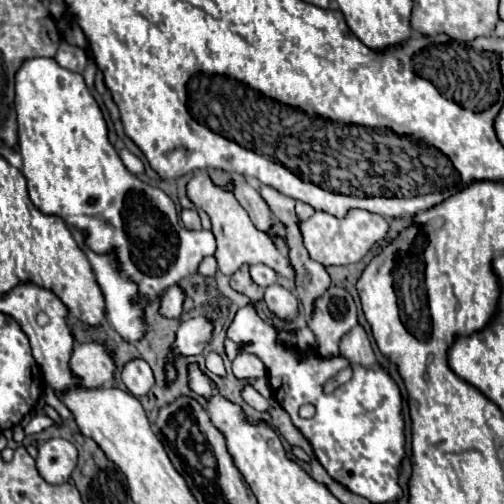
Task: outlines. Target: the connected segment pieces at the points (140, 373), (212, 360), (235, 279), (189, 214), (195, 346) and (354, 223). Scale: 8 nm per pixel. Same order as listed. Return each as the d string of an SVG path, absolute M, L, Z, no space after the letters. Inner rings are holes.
M132 359L122 369L122 381L132 395L140 397L146 395L154 385L154 375L144 359Z
M208 353L208 355L206 355L206 369L208 369L210 373L214 373L214 375L224 375L224 373L226 373L222 359L220 359L218 355L214 355L214 353Z
M242 265L232 277L230 277L230 285L232 289L236 289L238 293L254 293L254 301L260 301L264 297L264 289L258 287L250 273L248 273L248 265Z
M184 209L184 211L180 213L180 217L182 217L182 223L184 223L184 227L186 227L186 229L194 229L194 231L202 229L202 227L200 227L200 217L198 217L198 213L196 213L196 211Z
M206 315L188 319L178 329L174 349L186 357L202 353L204 347L208 347L208 343L212 341L212 333L214 333L214 323Z
M350 209L344 217L334 217L326 211L316 211L308 221L300 223L304 245L310 253L310 257L322 265L346 265L360 261L374 243L386 237L388 223L384 217L364 211L364 209Z

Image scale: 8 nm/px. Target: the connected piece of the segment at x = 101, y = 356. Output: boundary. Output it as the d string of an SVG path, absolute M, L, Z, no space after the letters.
M82 343L72 351L72 373L80 377L80 385L88 385L88 389L106 387L112 383L114 359L100 343Z

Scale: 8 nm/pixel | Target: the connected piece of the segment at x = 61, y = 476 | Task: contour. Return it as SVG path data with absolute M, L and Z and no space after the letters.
M48 439L38 447L36 469L40 469L40 477L52 485L62 485L70 479L76 467L78 451L66 439Z

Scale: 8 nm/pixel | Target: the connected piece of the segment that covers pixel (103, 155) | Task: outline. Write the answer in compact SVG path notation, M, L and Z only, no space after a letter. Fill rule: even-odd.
M40 57L26 61L16 73L16 113L20 135L18 145L24 163L22 173L28 181L32 203L44 215L60 217L78 239L82 237L80 241L86 249L100 255L112 253L116 257L120 275L136 281L140 289L140 305L148 305L162 297L170 285L194 275L204 257L214 255L216 239L212 231L202 229L198 233L188 233L180 225L172 199L164 191L140 181L124 167L114 145L108 141L102 111L80 73L60 67L54 59Z

